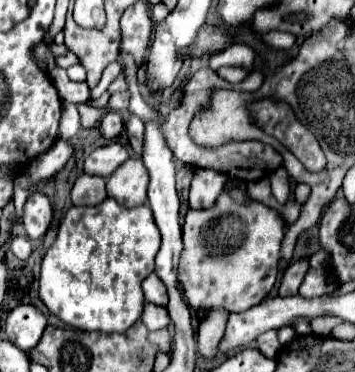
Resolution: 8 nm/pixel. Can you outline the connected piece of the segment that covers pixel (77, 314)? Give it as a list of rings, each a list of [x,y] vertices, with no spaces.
[[[107,197],[103,203],[95,205],[95,207],[71,207],[65,217],[61,219],[61,225],[57,229],[57,237],[53,241],[53,245],[47,249],[45,257],[43,257],[43,265],[41,265],[41,272],[39,278],[39,299],[45,303],[45,307],[57,315],[63,323],[71,325],[71,327],[77,327],[81,331],[103,331],[103,333],[123,333],[127,331],[143,313],[143,305],[145,305],[145,299],[143,299],[143,291],[141,291],[141,281],[152,273],[155,269],[155,255],[159,251],[159,243],[161,243],[161,235],[159,235],[159,229],[153,221],[153,213],[151,213],[151,207],[149,205],[139,205],[139,207],[123,207],[119,205],[113,197]]]

